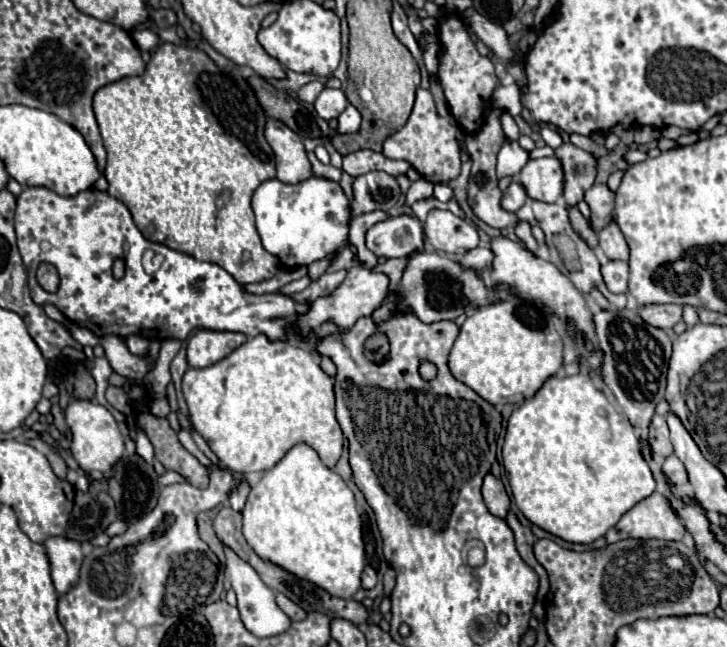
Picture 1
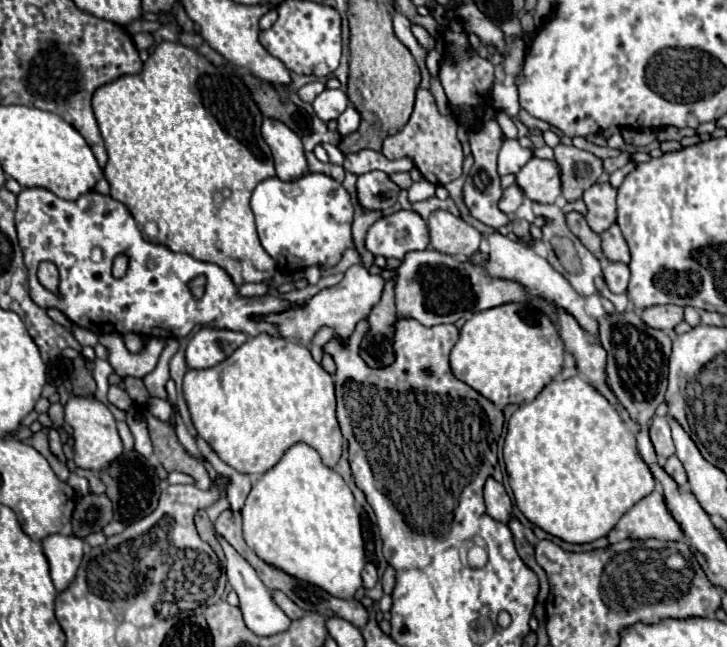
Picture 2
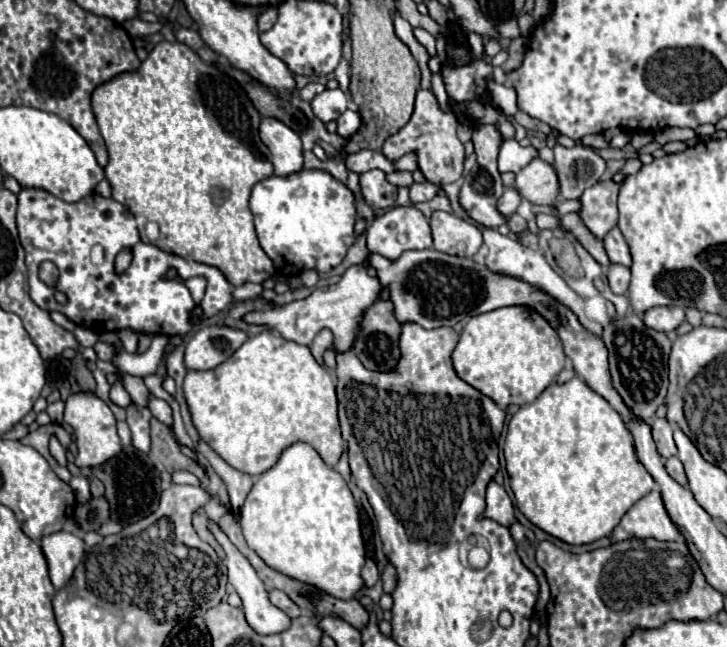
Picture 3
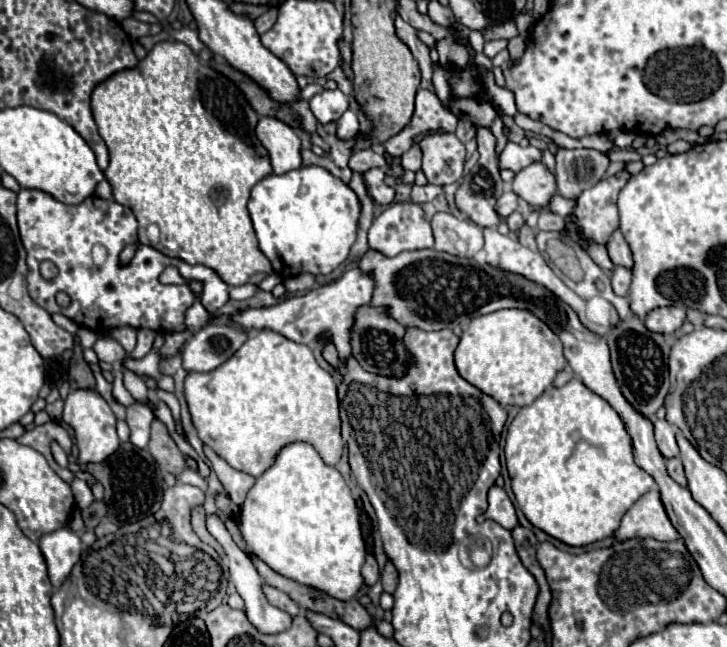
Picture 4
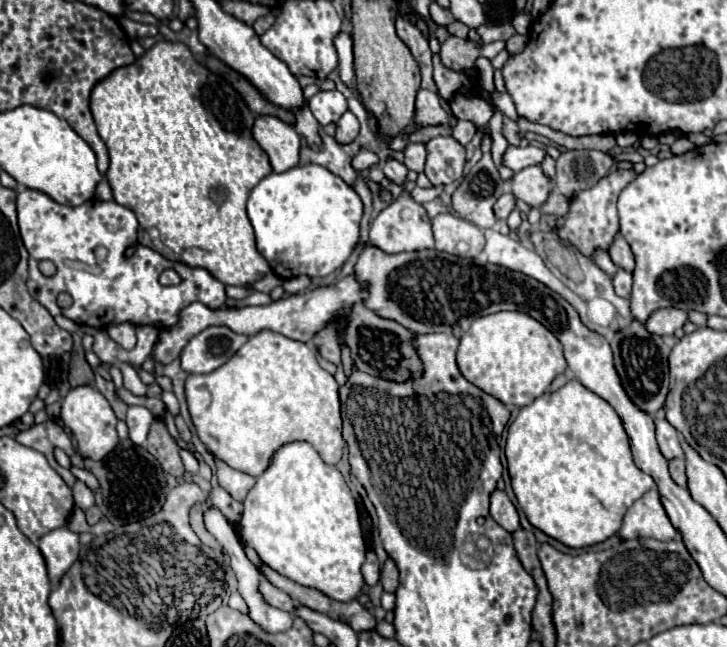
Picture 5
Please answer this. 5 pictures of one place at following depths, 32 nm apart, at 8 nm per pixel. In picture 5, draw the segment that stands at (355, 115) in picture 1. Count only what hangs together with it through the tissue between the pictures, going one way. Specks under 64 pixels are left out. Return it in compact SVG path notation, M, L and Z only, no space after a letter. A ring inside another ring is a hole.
M348 110L336 124L336 142L338 144L352 144L358 138L360 132L360 124L356 120L356 116Z

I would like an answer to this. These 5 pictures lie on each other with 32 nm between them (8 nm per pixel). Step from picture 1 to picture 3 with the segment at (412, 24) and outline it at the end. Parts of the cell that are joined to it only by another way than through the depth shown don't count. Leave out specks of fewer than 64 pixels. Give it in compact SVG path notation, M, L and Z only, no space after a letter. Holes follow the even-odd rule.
M414 28L414 35L417 40L426 48L430 56L435 56L436 52L436 39L427 31L421 28Z

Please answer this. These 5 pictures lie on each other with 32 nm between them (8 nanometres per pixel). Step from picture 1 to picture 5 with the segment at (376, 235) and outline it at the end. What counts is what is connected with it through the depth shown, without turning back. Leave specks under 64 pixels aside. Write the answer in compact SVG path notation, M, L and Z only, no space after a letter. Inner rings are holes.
M400 192L398 198L394 198L372 222L370 226L370 244L378 246L380 250L388 254L398 252L414 252L414 250L426 250L434 248L432 238L432 224L422 204L418 204L410 192Z

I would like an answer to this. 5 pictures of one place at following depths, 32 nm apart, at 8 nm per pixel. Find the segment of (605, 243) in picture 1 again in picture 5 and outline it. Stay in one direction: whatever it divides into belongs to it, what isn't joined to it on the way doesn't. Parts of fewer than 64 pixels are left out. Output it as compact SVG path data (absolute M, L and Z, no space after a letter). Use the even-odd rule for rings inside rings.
M620 234L616 236L616 240L614 240L614 244L610 246L608 254L610 254L612 262L614 262L618 268L624 268L626 272L632 272L632 270L634 270L634 266L636 266L634 254L632 254L628 242L626 242Z

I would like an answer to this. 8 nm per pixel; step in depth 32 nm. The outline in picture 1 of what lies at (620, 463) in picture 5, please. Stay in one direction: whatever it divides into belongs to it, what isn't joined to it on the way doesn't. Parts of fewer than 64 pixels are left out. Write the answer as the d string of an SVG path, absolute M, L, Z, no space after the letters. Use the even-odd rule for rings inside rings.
M586 374L552 376L532 400L512 412L502 460L520 512L532 524L572 544L590 544L606 536L622 514L650 496L656 486L650 466L642 458L638 436L634 430L624 428L620 414L610 406L610 398Z

